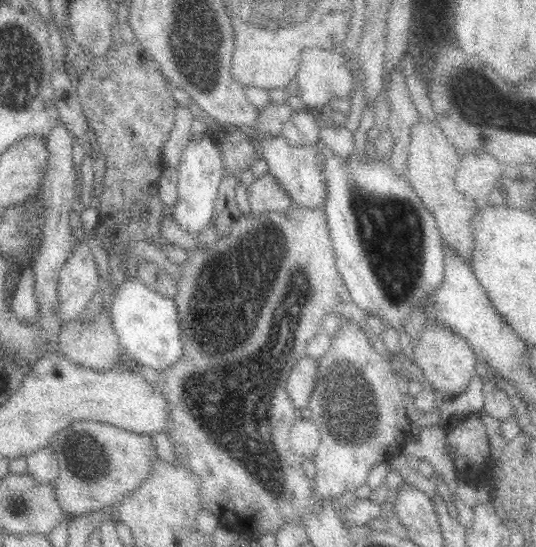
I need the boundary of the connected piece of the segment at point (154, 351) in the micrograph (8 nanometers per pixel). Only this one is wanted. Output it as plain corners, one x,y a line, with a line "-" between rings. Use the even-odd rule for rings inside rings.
127,277
112,291
108,314
119,347
141,367
148,366
160,372
181,357
182,337
179,318
172,298
163,297
147,289
135,277

